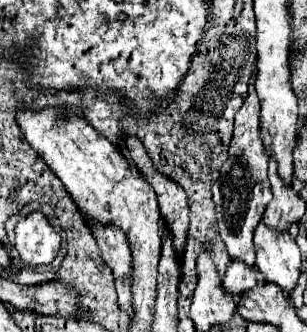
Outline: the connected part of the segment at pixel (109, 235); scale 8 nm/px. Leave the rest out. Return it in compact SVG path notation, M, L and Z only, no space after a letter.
M94 223L92 233L102 251L102 259L114 273L120 309L134 315L134 309L130 307L130 249L126 247L126 237L118 227L102 227Z

